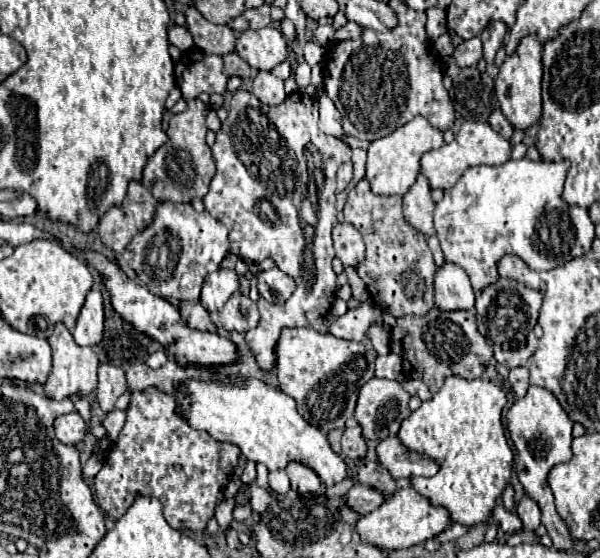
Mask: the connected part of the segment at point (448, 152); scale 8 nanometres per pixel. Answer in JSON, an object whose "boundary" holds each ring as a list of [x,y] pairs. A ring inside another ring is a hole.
{"boundary":[[[465,121],[451,143],[445,143],[439,149],[427,151],[421,157],[421,175],[427,177],[431,189],[445,191],[457,183],[457,179],[465,169],[475,165],[503,165],[509,157],[511,153],[503,153],[503,137],[497,131],[493,131],[489,123]]]}

